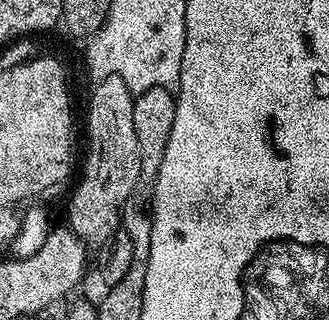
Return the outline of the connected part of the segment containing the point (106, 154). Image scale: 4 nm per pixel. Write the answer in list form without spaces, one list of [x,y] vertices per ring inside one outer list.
[[[112,75],[106,79],[96,80],[92,84],[93,92],[89,95],[89,112],[85,115],[85,131],[89,134],[89,148],[85,151],[85,168],[80,168],[81,180],[69,199],[69,230],[86,244],[98,245],[111,237],[121,227],[121,211],[125,207],[127,197],[135,189],[141,172],[141,154],[139,153],[139,137],[135,137],[135,117],[133,116],[133,100],[135,98],[132,89],[123,81],[123,77]]]

